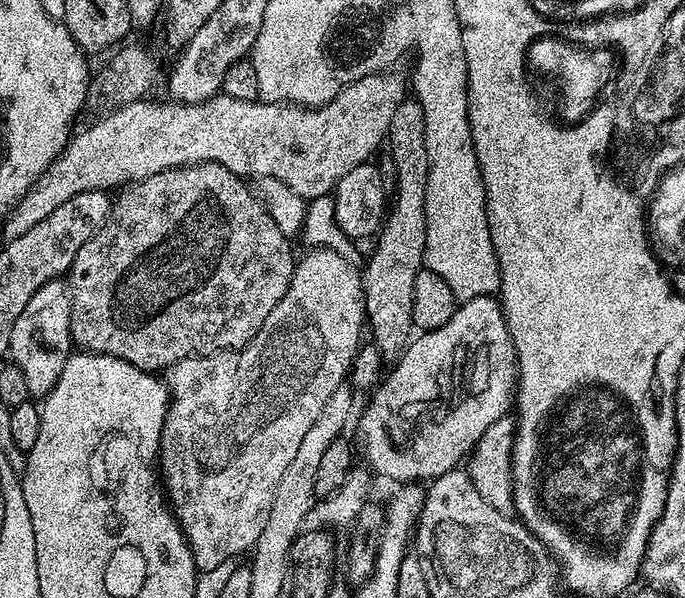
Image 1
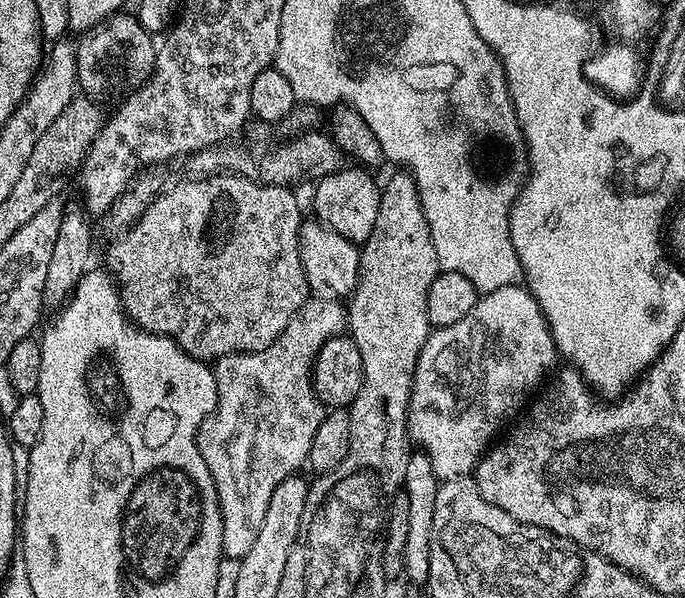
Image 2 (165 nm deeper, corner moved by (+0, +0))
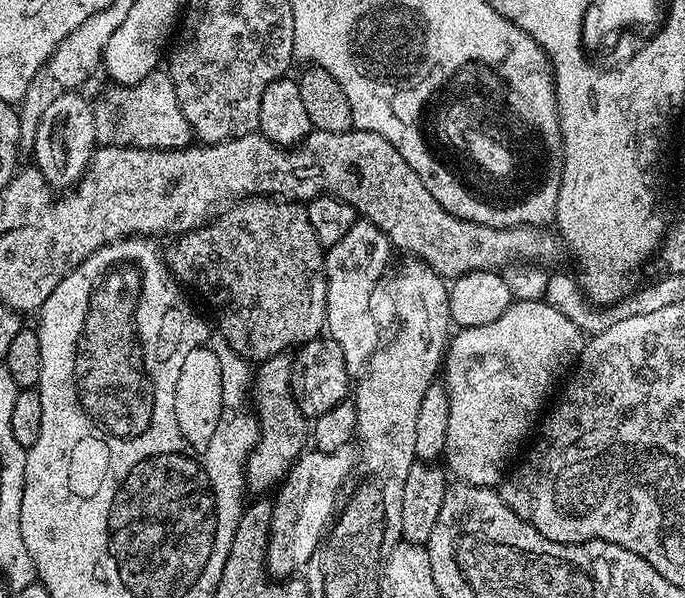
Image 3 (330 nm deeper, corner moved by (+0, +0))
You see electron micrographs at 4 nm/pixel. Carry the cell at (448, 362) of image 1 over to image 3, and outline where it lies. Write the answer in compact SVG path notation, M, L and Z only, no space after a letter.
M544 299L516 300L502 314L502 318L498 318L498 322L459 329L449 339L442 361L442 383L450 404L450 418L446 421L446 446L442 457L447 471L457 481L496 488L513 463L512 455L525 447L528 423L541 419L549 403L548 395L552 391L553 395L562 377L571 373L585 343L585 333L574 326L574 322L562 314L562 310L554 310L554 306L547 304Z

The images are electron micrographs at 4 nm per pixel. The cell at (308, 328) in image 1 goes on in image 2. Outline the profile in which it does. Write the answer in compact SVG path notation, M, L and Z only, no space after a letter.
M309 298L300 307L298 314L290 318L286 330L257 352L237 352L235 356L221 356L215 361L216 409L205 418L196 435L198 450L210 466L210 478L218 490L218 502L222 510L222 550L230 560L241 560L258 539L258 530L266 519L266 506L274 490L300 467L308 463L310 442L322 423L326 408L320 403L312 389L312 363L316 361L318 350L330 338L341 335L346 328L346 308L336 298Z

